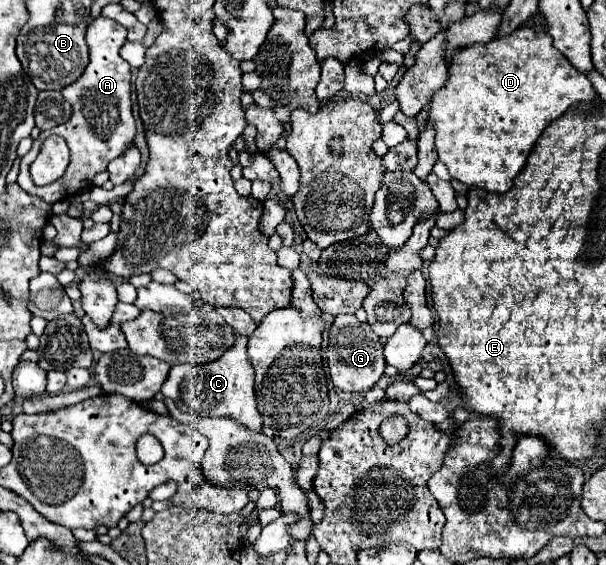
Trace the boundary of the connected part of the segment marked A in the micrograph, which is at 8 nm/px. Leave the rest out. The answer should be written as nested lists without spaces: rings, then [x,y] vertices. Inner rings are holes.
[[[97,17],[89,29],[87,29],[87,45],[91,53],[91,61],[85,69],[85,73],[69,87],[65,87],[61,93],[69,103],[73,105],[73,115],[67,123],[41,131],[41,135],[33,141],[31,151],[21,159],[21,173],[19,173],[19,185],[31,193],[39,195],[47,203],[57,203],[61,199],[67,199],[75,195],[77,191],[89,189],[93,185],[93,177],[101,171],[107,169],[109,161],[119,157],[123,151],[133,145],[135,139],[135,119],[131,113],[131,65],[119,55],[121,45],[127,41],[127,29],[107,17]],[[49,135],[61,135],[71,151],[71,163],[63,177],[59,177],[55,183],[47,187],[31,187],[31,177],[29,177],[29,165],[39,153],[41,143]]]

